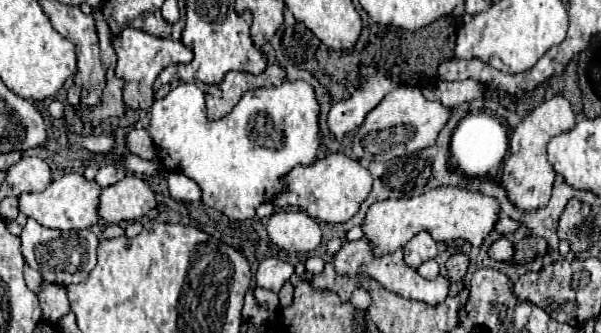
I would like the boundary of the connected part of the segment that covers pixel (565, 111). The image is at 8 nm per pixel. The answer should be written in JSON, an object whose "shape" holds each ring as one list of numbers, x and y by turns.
{"shape":[[553,96,551,100,539,104,513,130,511,140,509,140,511,156,507,156,505,166,503,166,503,176,501,176,501,186,505,188,507,198,513,202,513,206,525,212,547,206,549,196,551,196,551,186,555,180,555,170,547,162,545,146,553,136,569,132,573,126,575,126,575,114,569,100,563,96]]}

